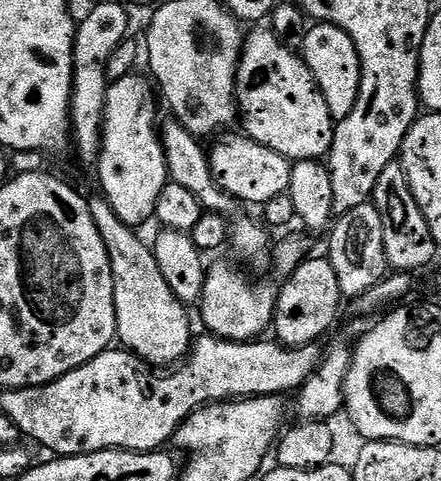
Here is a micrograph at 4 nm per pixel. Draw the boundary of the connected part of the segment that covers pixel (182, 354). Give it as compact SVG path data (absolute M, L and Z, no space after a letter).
M96 197L90 200L91 216L105 241L109 261L113 269L113 293L117 313L117 339L126 350L156 369L171 369L187 358L193 334L187 320L188 308L169 289L165 276L157 265L157 257L150 246L138 239L132 228L126 227L113 213L106 199Z

